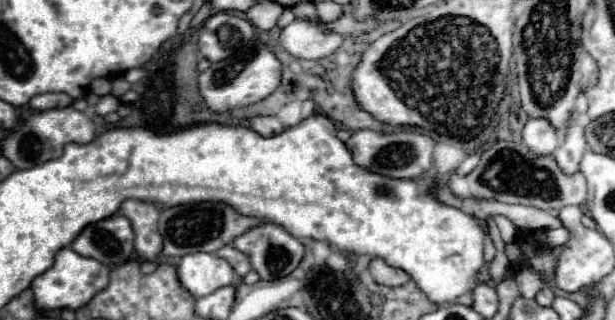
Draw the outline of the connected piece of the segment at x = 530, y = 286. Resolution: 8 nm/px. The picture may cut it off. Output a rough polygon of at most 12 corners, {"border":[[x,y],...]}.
{"border":[[521,270],[515,276],[521,296],[533,298],[541,278]]}

